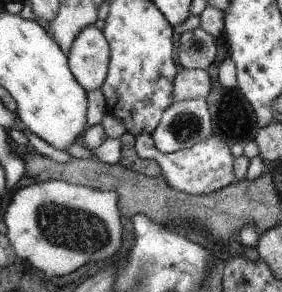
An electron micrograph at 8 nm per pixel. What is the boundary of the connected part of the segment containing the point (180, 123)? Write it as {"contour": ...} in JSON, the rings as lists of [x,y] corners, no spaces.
{"contour":[[[205,98],[175,102],[163,112],[153,143],[163,153],[191,148],[213,136],[212,120]]]}

